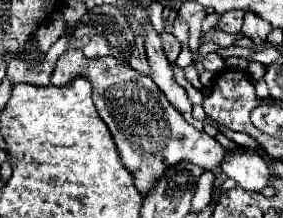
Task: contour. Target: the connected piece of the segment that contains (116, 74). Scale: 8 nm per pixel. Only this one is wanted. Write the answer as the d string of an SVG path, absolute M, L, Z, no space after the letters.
M68 49L60 55L52 73L52 85L68 87L76 77L84 77L92 83L94 105L102 121L108 125L116 143L120 163L132 173L134 185L142 197L154 187L162 173L182 161L196 163L202 169L214 169L224 155L224 147L210 135L200 133L168 103L164 93L152 83L150 77L140 75L130 65L122 65L114 57L86 59L82 51Z

